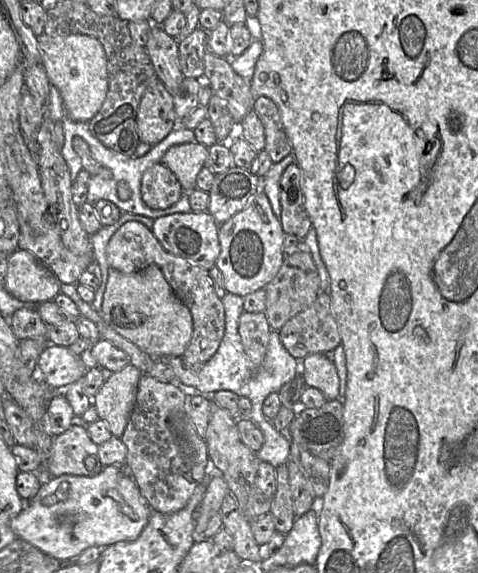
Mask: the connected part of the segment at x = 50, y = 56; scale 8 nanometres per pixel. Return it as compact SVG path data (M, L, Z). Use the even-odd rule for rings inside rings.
M42 33L37 40L49 83L60 92L66 114L73 121L89 122L108 90L107 60L101 42L83 34L50 37Z

